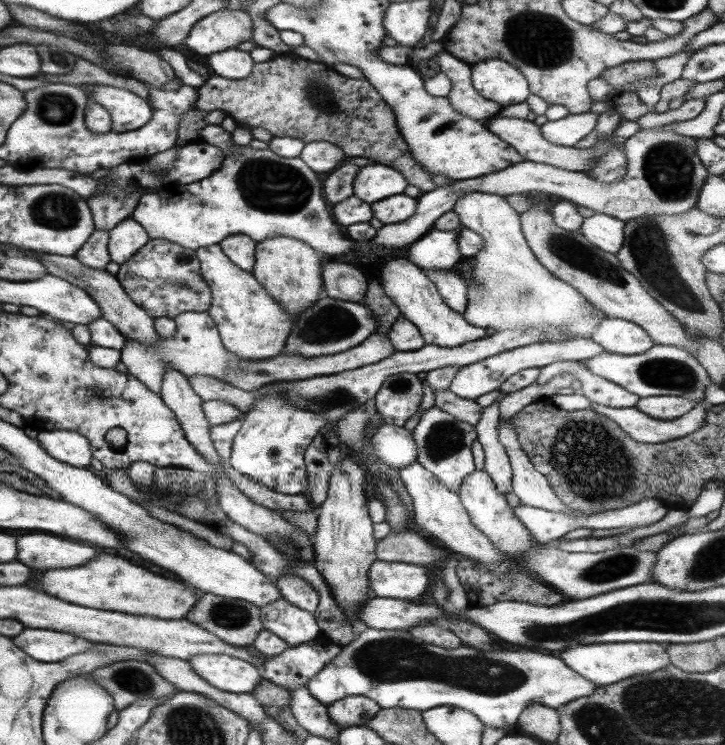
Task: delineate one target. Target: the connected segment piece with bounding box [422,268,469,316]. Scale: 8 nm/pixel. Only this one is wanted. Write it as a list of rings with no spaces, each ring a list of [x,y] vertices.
[[[422,268],[422,271],[434,282],[444,302],[454,312],[463,316],[468,304],[469,287],[462,274],[451,270],[428,270],[428,268]]]

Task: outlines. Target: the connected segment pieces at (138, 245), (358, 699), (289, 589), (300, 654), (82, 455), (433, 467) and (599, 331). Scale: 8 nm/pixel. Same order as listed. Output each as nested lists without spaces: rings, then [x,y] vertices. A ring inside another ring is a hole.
[[[131,217],[119,222],[108,232],[108,252],[118,265],[132,258],[151,238],[146,229]]]
[[[347,696],[326,707],[331,720],[342,728],[365,726],[381,709],[376,701],[365,696]]]
[[[285,574],[274,580],[280,595],[290,604],[310,613],[314,613],[318,608],[319,595],[312,586],[302,581],[302,578],[293,576],[293,574]]]
[[[320,634],[313,641],[289,646],[283,654],[266,659],[261,677],[292,692],[307,685],[332,658],[338,656],[341,649],[342,646]]]
[[[43,430],[33,433],[46,453],[57,461],[89,469],[92,449],[84,435],[70,430]]]
[[[433,406],[423,411],[421,419],[412,431],[414,442],[417,446],[417,460],[444,483],[452,492],[458,493],[462,481],[476,470],[471,446],[477,440],[475,426],[456,420],[449,412]]]
[[[603,318],[592,333],[592,340],[609,353],[642,354],[652,346],[652,338],[640,326],[620,318]]]

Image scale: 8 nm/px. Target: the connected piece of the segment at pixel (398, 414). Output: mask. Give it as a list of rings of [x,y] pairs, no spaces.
[[[400,373],[386,378],[373,398],[384,423],[403,427],[422,402],[423,384],[417,374]]]

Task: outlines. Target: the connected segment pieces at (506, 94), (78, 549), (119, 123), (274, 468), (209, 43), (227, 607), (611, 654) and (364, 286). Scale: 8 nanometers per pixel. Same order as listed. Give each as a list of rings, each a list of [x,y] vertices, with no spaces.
[[[499,59],[474,64],[471,68],[471,84],[483,98],[503,107],[526,102],[530,96],[524,74]]]
[[[24,534],[17,538],[18,560],[28,568],[50,570],[52,568],[74,568],[90,562],[98,556],[96,548],[80,546],[56,536],[46,534]]]
[[[96,85],[90,87],[87,94],[88,99],[98,102],[108,110],[112,120],[112,132],[138,130],[152,119],[151,104],[130,90]]]
[[[268,393],[258,396],[254,407],[242,417],[242,426],[234,437],[228,460],[235,471],[274,492],[302,495],[308,490],[308,472],[304,452],[318,430],[326,426],[326,417],[314,411],[290,405],[284,395]]]
[[[222,8],[198,21],[183,44],[198,56],[210,57],[227,49],[237,49],[240,43],[250,42],[251,32],[252,16],[247,9]]]
[[[205,593],[202,598],[192,606],[192,610],[186,614],[186,619],[202,627],[206,632],[218,636],[220,640],[234,644],[234,646],[250,646],[258,632],[264,629],[260,618],[260,607],[246,600],[234,600],[215,596],[213,593]]]
[[[613,642],[576,645],[558,654],[566,667],[596,686],[608,686],[640,674],[654,673],[671,665],[665,644],[656,642]]]
[[[326,260],[322,269],[324,295],[336,300],[364,302],[368,292],[368,277],[354,264]]]

